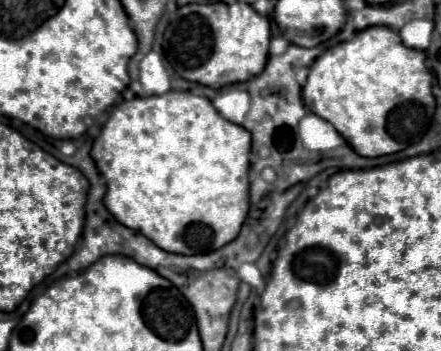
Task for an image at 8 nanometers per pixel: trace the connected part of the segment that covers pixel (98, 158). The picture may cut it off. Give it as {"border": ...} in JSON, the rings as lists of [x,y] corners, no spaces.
{"border":[[[170,90],[162,96],[148,96],[148,98],[134,98],[134,100],[126,100],[120,106],[116,106],[116,110],[112,110],[108,122],[104,124],[100,136],[96,138],[96,146],[92,146],[92,158],[98,166],[98,170],[102,172],[102,176],[106,178],[106,194],[104,194],[104,206],[108,206],[110,214],[124,226],[142,232],[146,238],[150,238],[152,242],[156,242],[156,246],[160,246],[166,252],[174,252],[174,254],[204,254],[204,252],[212,252],[222,248],[224,244],[232,242],[246,216],[250,210],[250,182],[248,182],[248,168],[250,168],[250,132],[238,124],[228,122],[226,118],[222,118],[216,108],[212,106],[212,102],[206,96],[196,96],[192,92],[176,92]]]}

